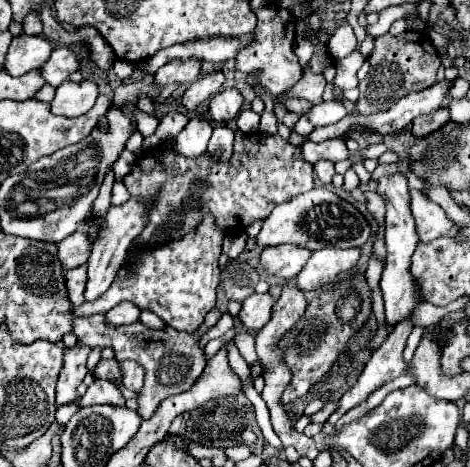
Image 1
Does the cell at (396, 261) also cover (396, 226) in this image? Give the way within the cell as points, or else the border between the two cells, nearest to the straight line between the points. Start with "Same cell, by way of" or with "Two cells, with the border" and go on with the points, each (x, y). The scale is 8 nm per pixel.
Same cell, by way of (397, 244)

